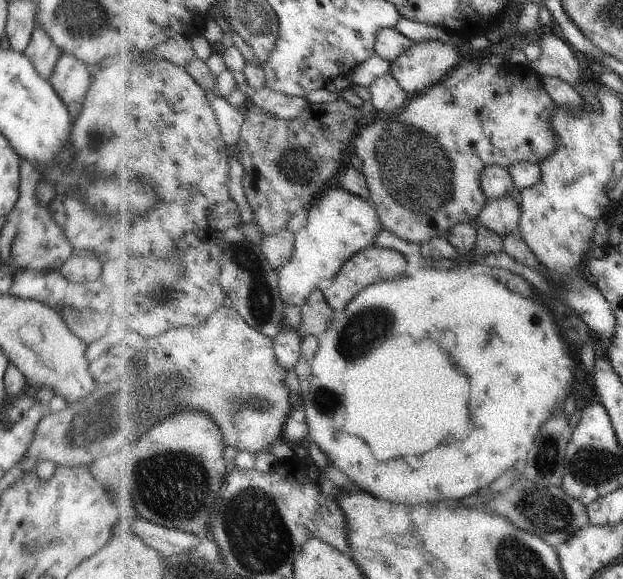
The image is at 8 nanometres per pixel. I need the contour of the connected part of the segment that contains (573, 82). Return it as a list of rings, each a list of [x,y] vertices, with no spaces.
[[[545,32],[539,40],[541,48],[543,48],[543,56],[536,60],[532,67],[542,77],[556,76],[566,82],[570,87],[577,88],[582,86],[579,80],[579,62],[575,56],[575,49],[566,42],[561,34],[553,34]]]

